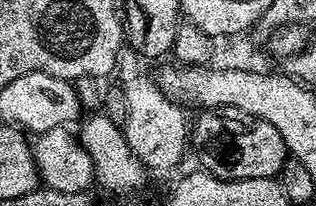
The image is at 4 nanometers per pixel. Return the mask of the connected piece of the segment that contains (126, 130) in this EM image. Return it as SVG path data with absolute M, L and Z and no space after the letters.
M128 50L121 55L118 61L118 77L120 76L120 88L122 100L128 105L124 108L124 120L122 119L122 131L126 142L130 146L132 153L140 159L140 163L145 169L156 172L168 172L190 148L190 120L184 117L185 109L176 101L170 99L161 90L159 83L155 79L148 77L148 72L144 69L145 61L137 56L135 52Z

